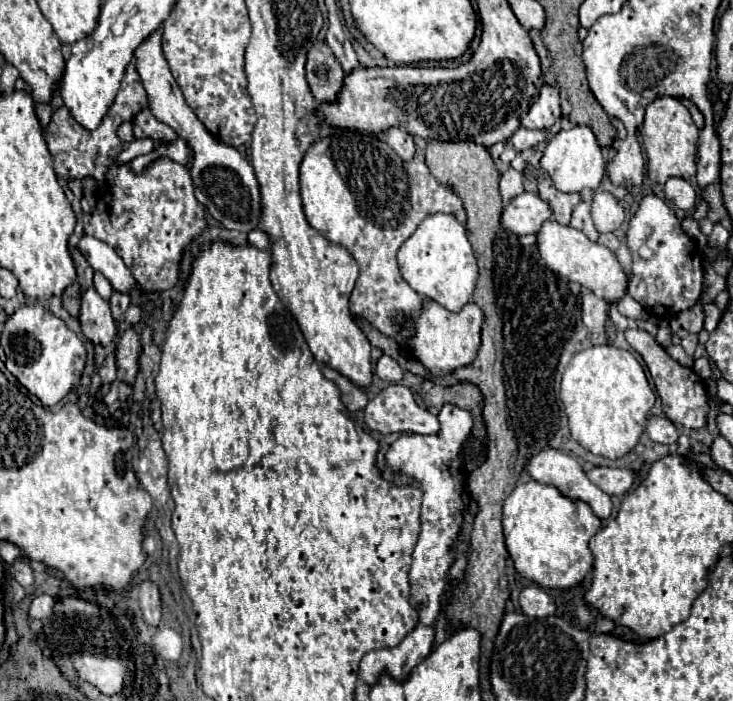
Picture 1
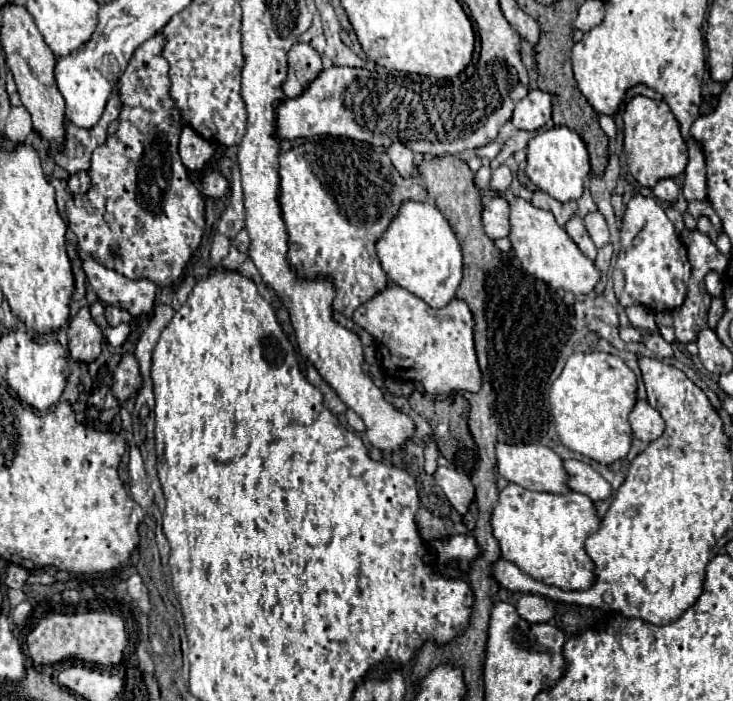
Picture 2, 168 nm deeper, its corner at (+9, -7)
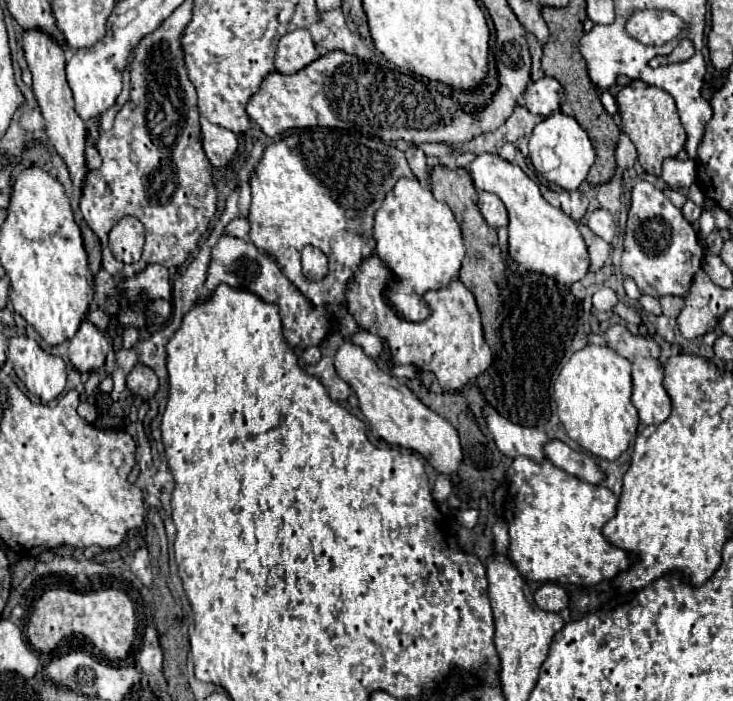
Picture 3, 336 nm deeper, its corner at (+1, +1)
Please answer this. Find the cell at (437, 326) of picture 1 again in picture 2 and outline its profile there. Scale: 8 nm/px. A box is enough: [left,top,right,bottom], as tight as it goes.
[352,283,482,395]

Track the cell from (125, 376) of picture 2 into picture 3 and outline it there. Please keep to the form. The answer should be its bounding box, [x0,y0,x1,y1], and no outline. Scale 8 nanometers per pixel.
[126,363,158,399]

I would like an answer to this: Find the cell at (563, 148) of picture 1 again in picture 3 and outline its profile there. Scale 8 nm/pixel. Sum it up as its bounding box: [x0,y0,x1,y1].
[528,113,594,191]

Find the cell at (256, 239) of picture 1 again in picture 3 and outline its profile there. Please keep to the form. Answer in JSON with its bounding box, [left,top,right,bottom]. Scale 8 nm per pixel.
[226,217,250,239]

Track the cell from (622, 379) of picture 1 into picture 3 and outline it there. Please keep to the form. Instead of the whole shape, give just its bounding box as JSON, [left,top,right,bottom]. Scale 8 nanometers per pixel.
[554,345,638,461]

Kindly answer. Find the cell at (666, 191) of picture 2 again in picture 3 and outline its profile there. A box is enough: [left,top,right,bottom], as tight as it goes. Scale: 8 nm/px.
[662,159,696,189]

